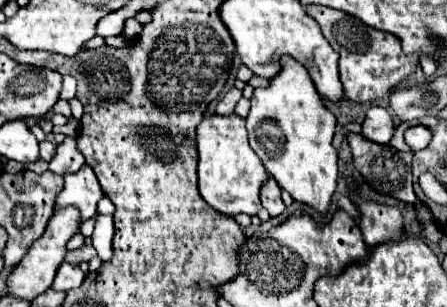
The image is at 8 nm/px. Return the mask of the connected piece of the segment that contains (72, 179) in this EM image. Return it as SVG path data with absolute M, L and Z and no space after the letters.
M83 164L77 172L65 174L65 188L57 194L55 212L61 208L67 208L67 206L75 206L75 208L79 208L81 222L83 222L85 218L91 218L95 214L97 202L103 196L105 194L95 178L95 172L91 170L91 166Z

